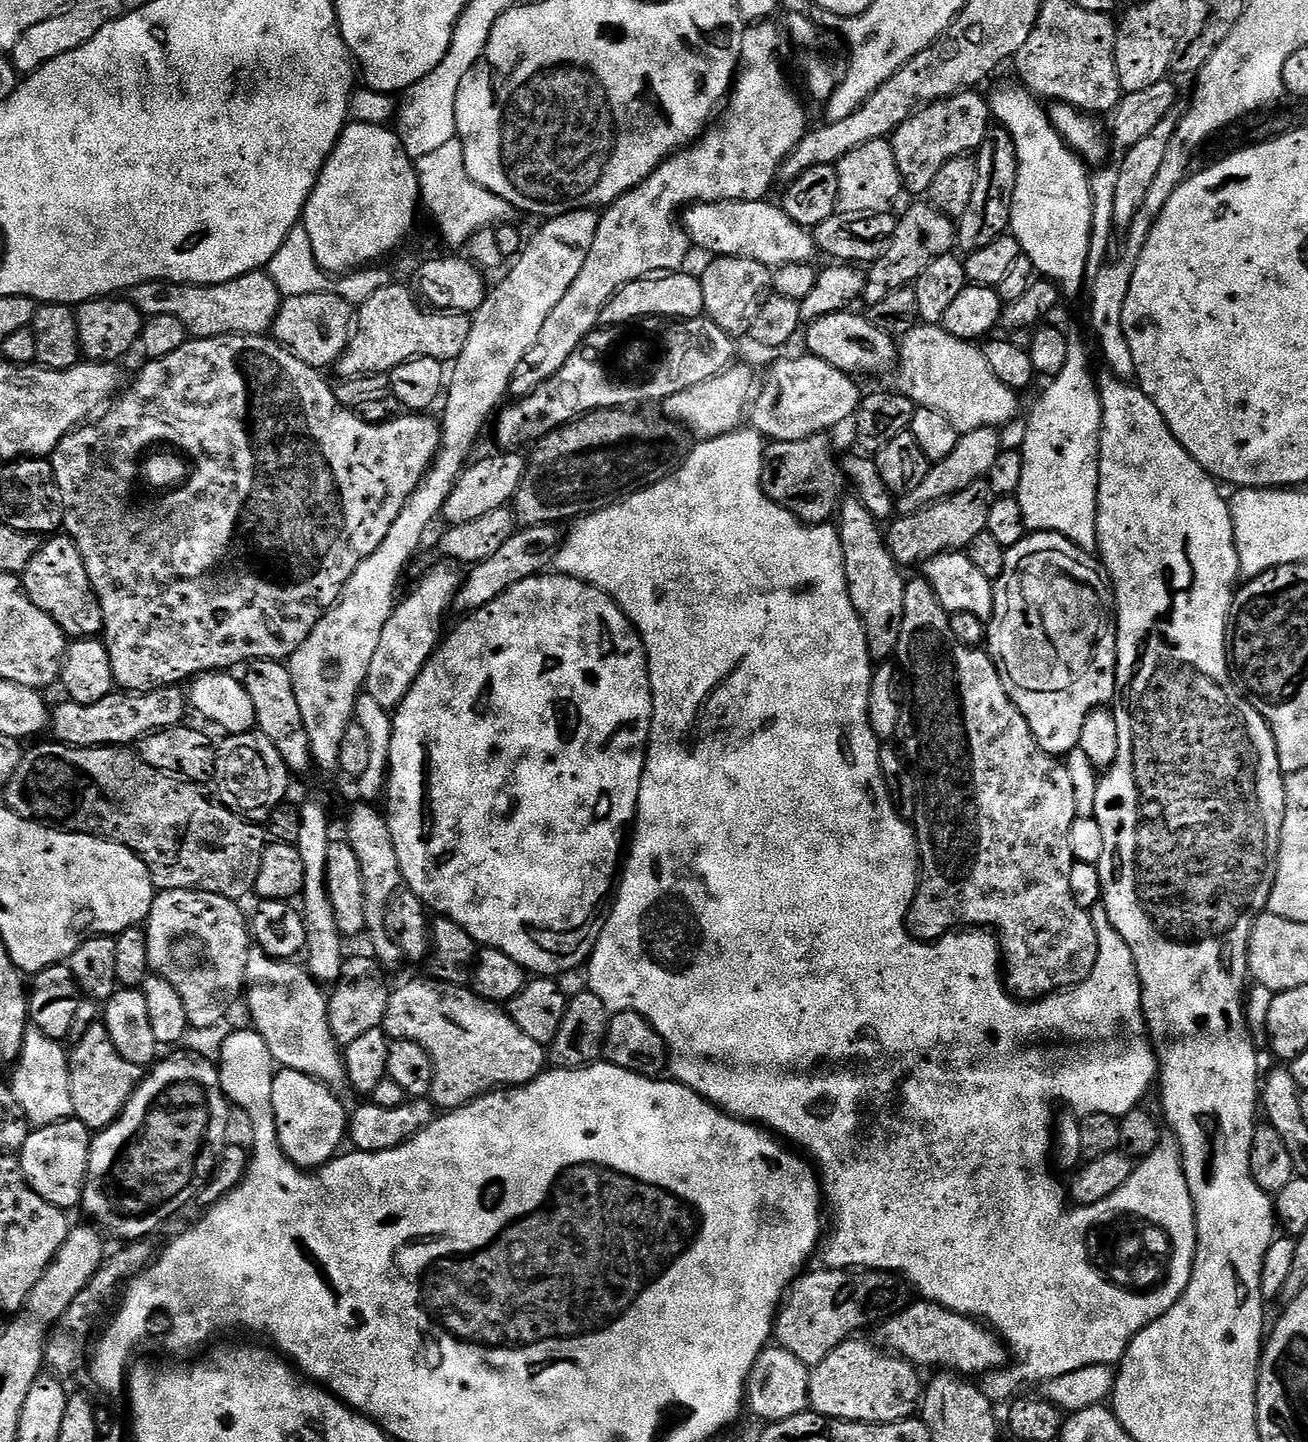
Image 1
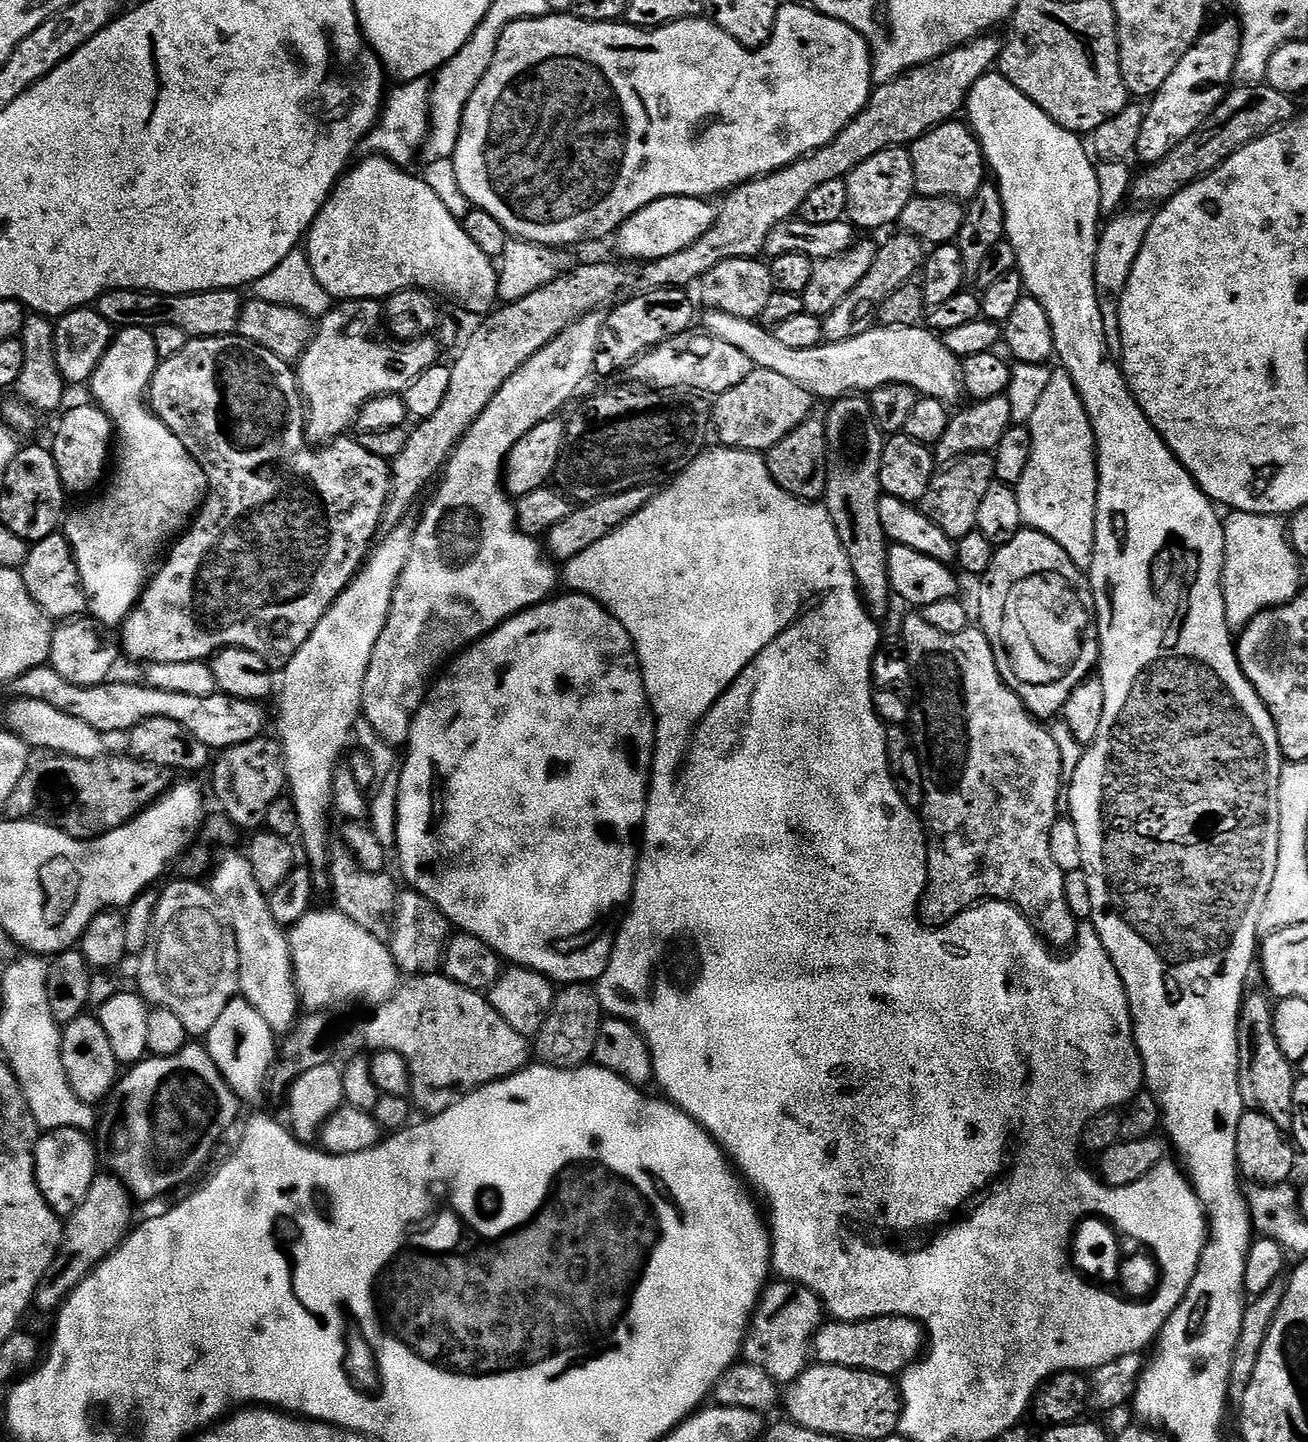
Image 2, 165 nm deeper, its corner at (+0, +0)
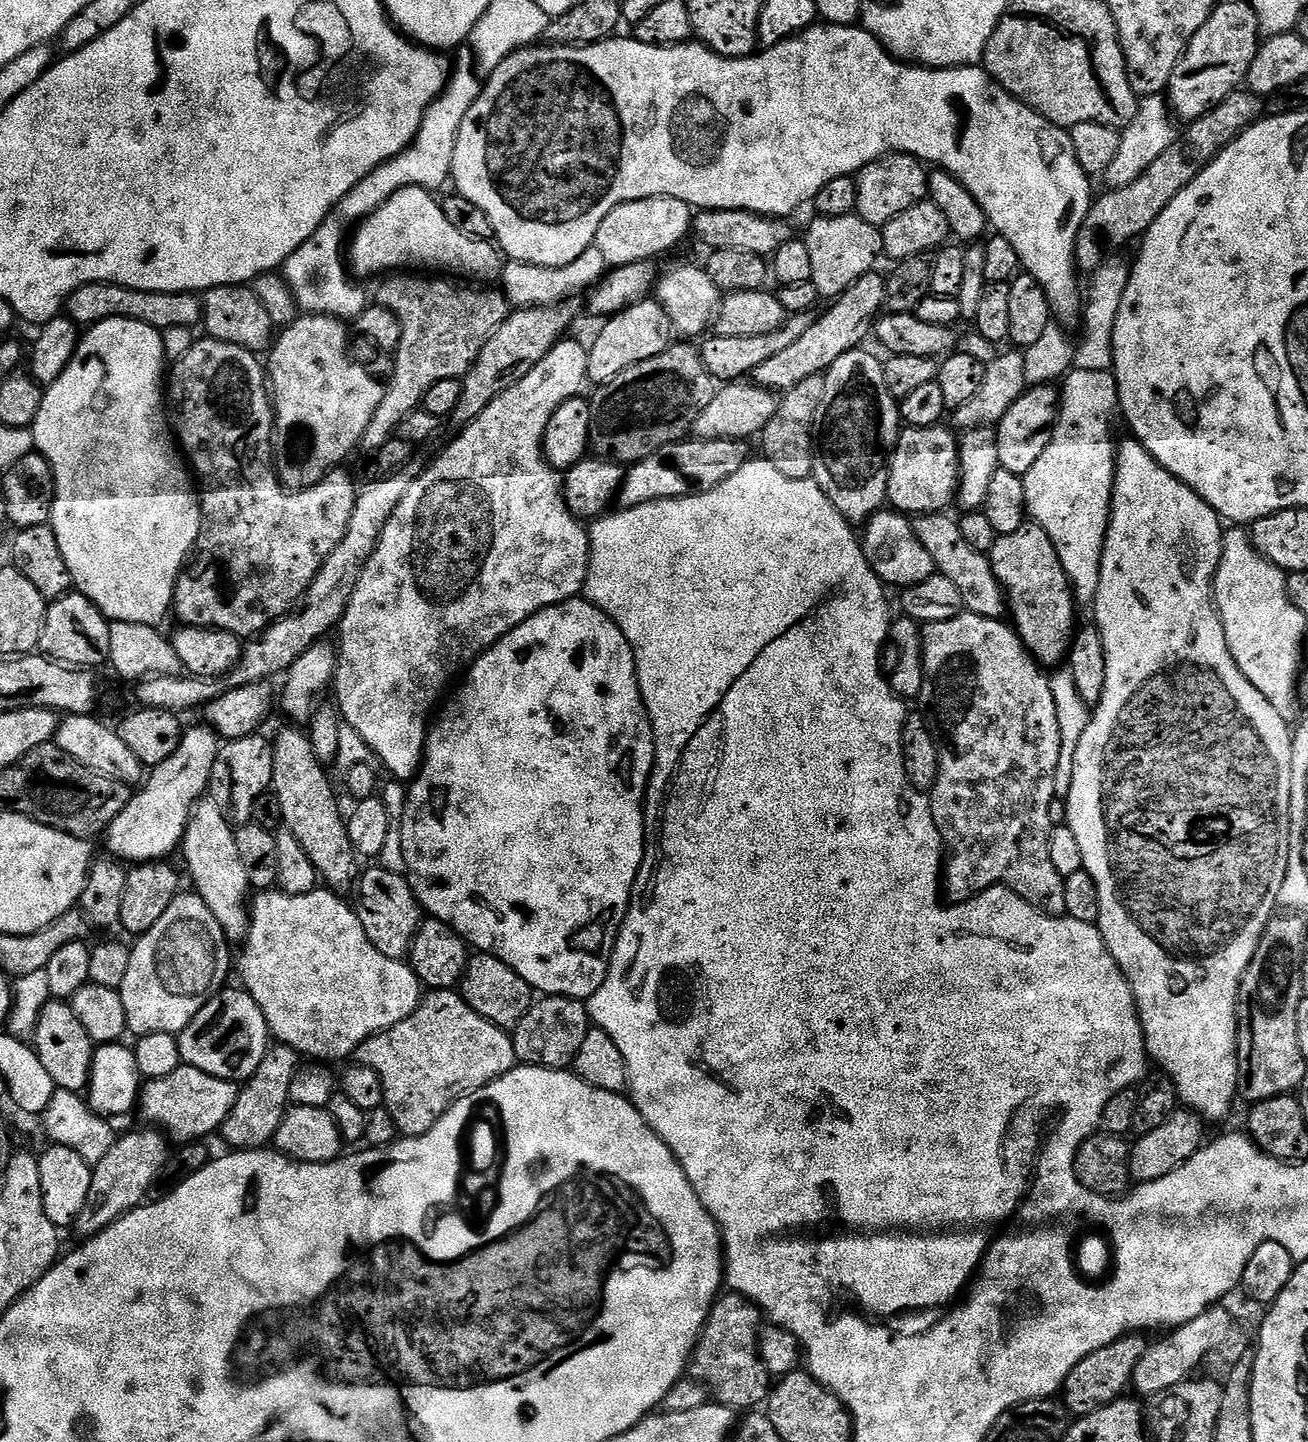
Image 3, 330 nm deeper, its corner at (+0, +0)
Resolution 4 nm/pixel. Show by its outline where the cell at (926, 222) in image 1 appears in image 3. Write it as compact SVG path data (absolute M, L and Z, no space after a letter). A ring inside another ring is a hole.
M873 270L858 278L858 282L850 286L850 290L831 301L827 307L828 312L824 313L820 320L815 319L810 330L806 330L806 334L802 334L802 338L798 338L794 346L781 350L774 358L762 362L762 366L758 366L758 370L752 372L751 379L759 387L783 394L788 389L798 386L798 382L827 372L830 366L834 366L834 362L838 362L838 358L842 358L842 354L857 351L863 345L860 343L867 336L869 339L873 335L874 321L884 308L885 277L879 276L878 273L879 271Z

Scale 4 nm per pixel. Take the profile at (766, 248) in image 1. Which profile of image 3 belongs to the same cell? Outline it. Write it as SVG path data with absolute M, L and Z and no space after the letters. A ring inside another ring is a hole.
M655 196L638 202L618 205L598 226L595 247L602 254L605 265L624 268L634 262L655 261L656 256L676 248L692 232L693 209L678 198Z

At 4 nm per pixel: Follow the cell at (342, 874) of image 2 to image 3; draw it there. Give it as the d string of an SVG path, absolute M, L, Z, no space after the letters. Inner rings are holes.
M296 726L288 727L292 728L280 729L272 740L274 774L271 791L278 798L283 827L298 838L298 846L306 850L306 858L310 858L317 877L331 891L351 893L358 880L358 853L348 837L345 813L340 813L340 804L334 796L328 770L315 754L307 733Z

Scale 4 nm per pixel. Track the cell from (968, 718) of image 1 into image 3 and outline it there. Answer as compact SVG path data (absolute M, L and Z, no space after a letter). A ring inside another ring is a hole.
M965 610L946 622L927 625L922 632L922 704L928 707L926 715L940 751L938 782L930 799L946 853L942 892L948 904L961 904L983 892L992 892L995 884L1001 884L1004 890L1018 894L1045 916L1062 916L1066 913L1064 876L1050 862L1052 804L1057 803L1054 773L1062 754L1058 713L1054 711L1054 694L1050 694L1045 669L1026 651L1015 627L1004 623L1003 619L982 618Z

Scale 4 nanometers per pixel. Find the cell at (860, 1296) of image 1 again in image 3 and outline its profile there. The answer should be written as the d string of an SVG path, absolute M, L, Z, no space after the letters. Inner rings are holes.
M729 1291L712 1306L704 1333L690 1361L695 1375L703 1380L715 1403L737 1410L756 1410L768 1399L774 1380L760 1357L759 1334L762 1313L751 1300Z

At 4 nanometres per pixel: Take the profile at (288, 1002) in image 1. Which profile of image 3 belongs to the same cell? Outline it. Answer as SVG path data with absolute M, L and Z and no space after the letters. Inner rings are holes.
M211 798L201 799L200 803L192 810L192 817L188 819L188 829L184 832L184 842L182 853L184 860L188 863L188 872L192 875L191 887L196 895L210 906L210 914L218 918L218 926L224 928L224 934L229 941L240 942L247 937L248 922L250 919L250 885L246 878L246 870L242 867L242 860L238 858L238 846L233 825L229 824L228 819L218 810L216 801Z

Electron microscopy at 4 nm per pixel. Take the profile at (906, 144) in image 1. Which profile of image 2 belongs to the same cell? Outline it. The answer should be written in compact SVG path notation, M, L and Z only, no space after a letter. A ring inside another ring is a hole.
M953 118L927 132L920 140L912 141L910 151L914 162L914 182L917 196L949 196L961 202L971 202L978 190L986 183L986 161L980 149L980 140L967 123Z

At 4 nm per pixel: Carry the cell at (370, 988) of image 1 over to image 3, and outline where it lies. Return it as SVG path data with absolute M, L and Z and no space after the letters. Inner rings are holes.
M276 1042L269 1047L268 1053L265 1054L258 1066L258 1070L254 1070L254 1074L249 1080L243 1081L240 1096L236 1100L235 1106L218 1129L219 1135L224 1135L225 1142L229 1144L227 1146L229 1149L249 1152L251 1148L268 1148L275 1141L278 1126L282 1126L282 1118L290 1107L290 1082L294 1082L294 1074L296 1069L301 1067L301 1064L300 1053L290 1046Z

